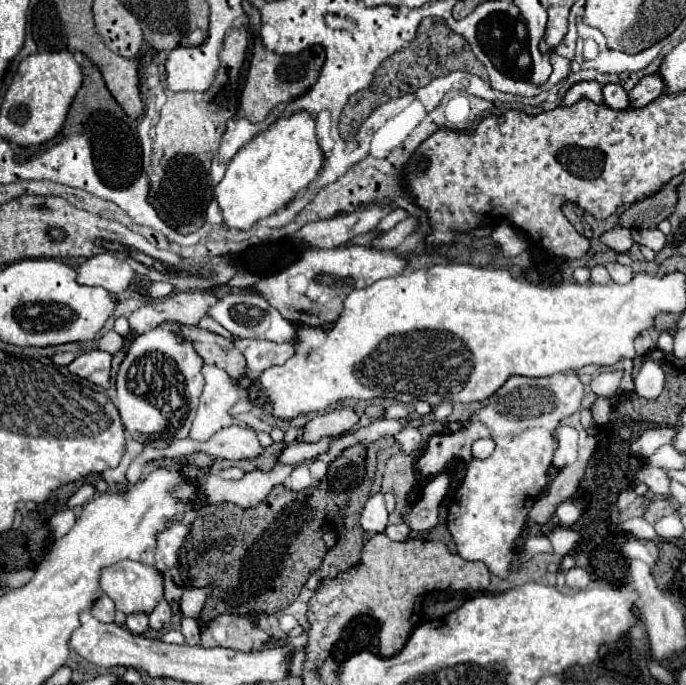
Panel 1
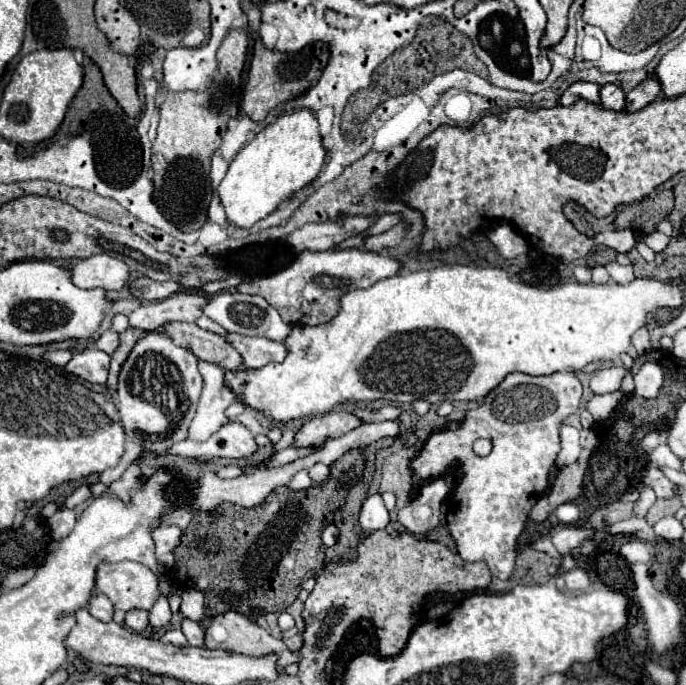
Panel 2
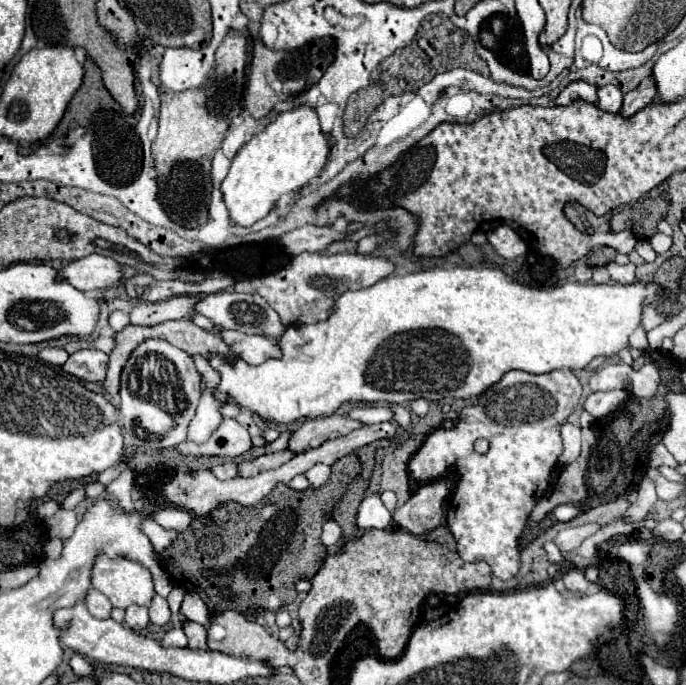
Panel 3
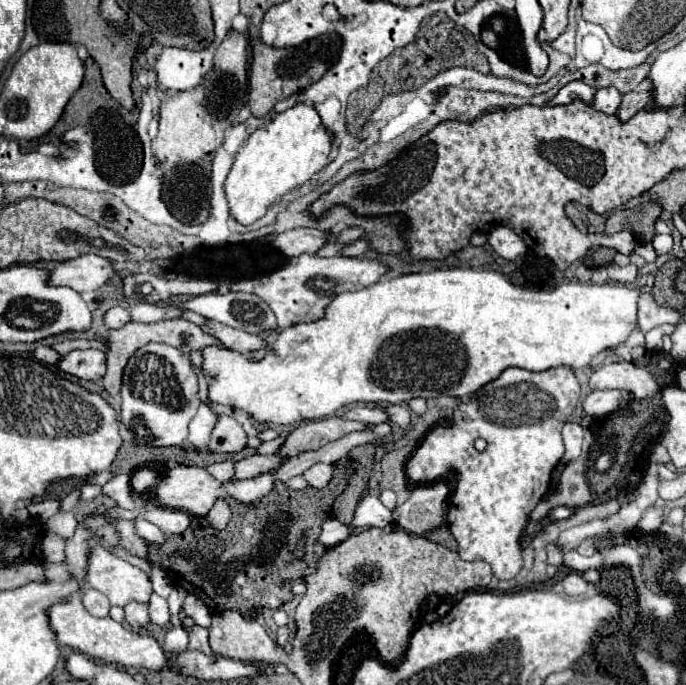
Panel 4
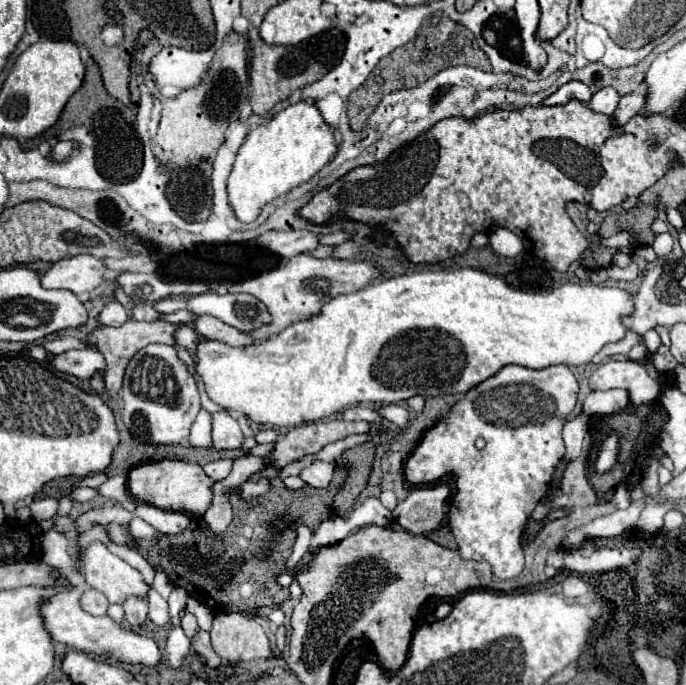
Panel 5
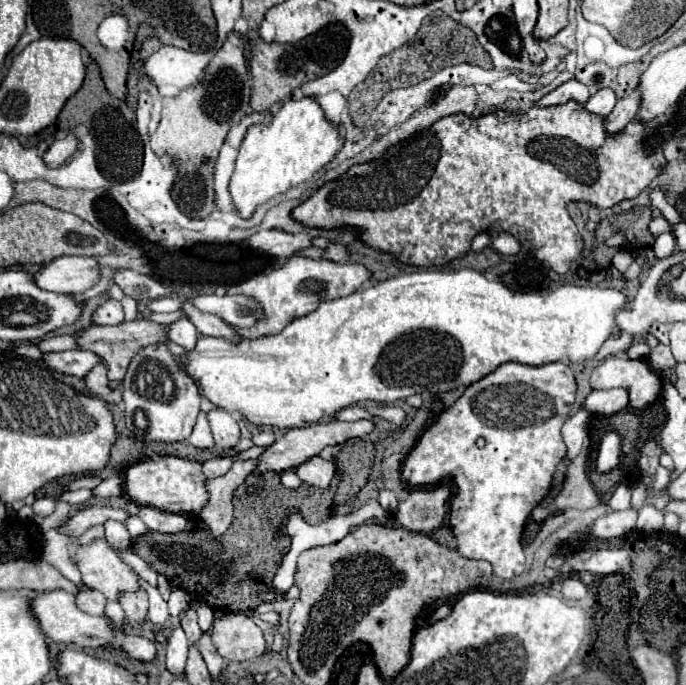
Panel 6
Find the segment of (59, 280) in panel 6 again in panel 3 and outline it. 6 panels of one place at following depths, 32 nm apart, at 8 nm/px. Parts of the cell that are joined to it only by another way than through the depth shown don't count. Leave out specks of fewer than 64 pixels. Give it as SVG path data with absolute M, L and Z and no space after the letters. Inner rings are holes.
M90 254L72 260L62 268L58 268L58 272L60 272L60 280L68 280L68 284L72 284L76 290L82 292L118 286L118 282L122 280L120 264L100 254Z

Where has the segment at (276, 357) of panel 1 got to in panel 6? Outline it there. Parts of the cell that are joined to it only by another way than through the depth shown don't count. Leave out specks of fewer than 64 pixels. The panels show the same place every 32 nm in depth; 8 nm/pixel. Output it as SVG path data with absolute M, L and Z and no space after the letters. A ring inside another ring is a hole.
M184 300L180 310L198 328L198 332L202 332L206 336L216 336L216 338L238 340L238 334L232 328L228 328L228 324L224 324L218 316L212 316L210 312L200 312L198 308L192 308L192 300Z

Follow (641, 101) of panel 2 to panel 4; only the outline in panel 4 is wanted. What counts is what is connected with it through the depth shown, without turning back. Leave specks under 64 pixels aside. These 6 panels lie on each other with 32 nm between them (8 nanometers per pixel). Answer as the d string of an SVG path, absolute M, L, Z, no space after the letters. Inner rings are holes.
M640 90L640 92L628 92L628 94L624 94L622 96L622 106L618 108L618 112L616 112L616 118L620 120L620 122L624 122L624 120L630 120L636 112L640 112L640 110L644 110L646 106L648 106L648 102L650 102L650 90Z

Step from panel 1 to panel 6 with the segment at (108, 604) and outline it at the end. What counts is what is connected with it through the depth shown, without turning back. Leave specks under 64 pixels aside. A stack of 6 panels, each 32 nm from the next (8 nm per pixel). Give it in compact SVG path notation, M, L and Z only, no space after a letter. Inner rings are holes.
M96 590L80 592L76 596L76 606L82 612L88 612L90 616L104 616L104 604L106 604L106 598Z

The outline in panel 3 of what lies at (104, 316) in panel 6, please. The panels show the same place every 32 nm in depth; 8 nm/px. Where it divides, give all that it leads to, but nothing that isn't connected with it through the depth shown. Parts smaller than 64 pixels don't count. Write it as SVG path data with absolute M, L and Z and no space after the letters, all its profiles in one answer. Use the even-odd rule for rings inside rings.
M114 310L112 314L110 314L110 318L108 318L108 324L112 326L112 330L122 330L124 326L128 326L128 312L124 312L124 310Z

